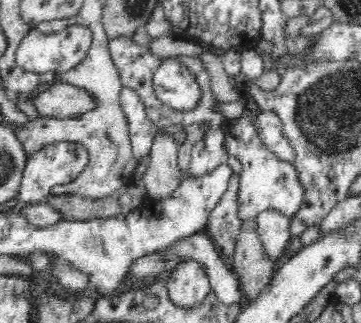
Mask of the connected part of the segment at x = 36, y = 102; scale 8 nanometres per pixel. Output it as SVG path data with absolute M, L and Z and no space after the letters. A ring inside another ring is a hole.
M65 83L51 84L46 91L30 96L31 107L40 118L71 118L94 106L93 100L82 89Z

